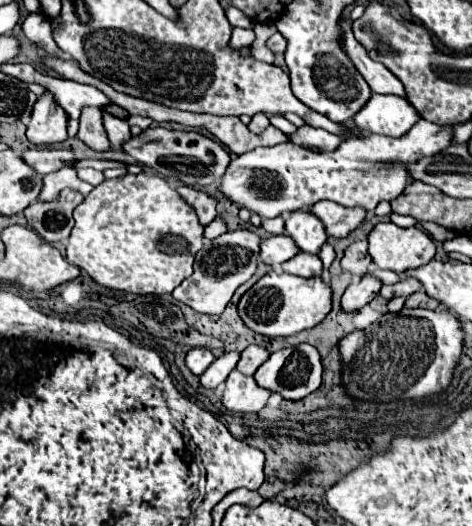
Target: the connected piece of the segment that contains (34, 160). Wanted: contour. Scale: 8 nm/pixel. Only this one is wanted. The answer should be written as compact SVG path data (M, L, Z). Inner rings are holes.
M46 148L46 150L26 150L24 152L26 164L30 164L38 174L50 174L64 166L74 166L78 158L70 148Z

